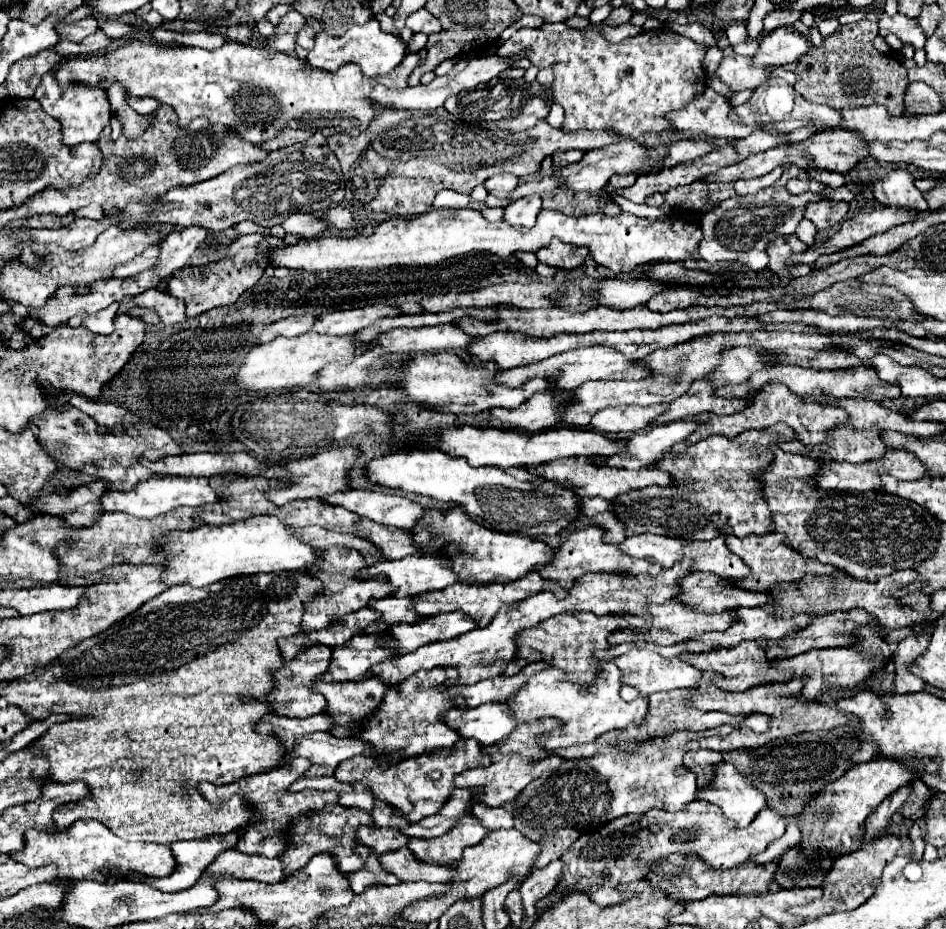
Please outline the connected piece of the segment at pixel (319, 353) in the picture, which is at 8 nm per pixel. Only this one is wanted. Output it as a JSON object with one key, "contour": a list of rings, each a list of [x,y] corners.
{"contour":[[[308,331],[304,335],[296,335],[292,339],[276,337],[274,341],[266,345],[256,345],[248,351],[246,359],[238,367],[236,375],[236,387],[246,391],[278,391],[278,389],[290,389],[290,387],[308,387],[316,373],[326,363],[342,363],[346,365],[356,355],[360,355],[368,345],[354,347],[352,335],[344,337],[330,337],[330,335],[318,335],[314,331]]]}

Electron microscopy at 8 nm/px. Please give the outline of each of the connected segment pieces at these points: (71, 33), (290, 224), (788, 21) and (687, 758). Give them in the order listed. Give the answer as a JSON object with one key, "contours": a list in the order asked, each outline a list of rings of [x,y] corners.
{"contours":[[[[86,17],[84,21],[74,21],[72,25],[60,25],[60,39],[82,41],[84,37],[98,31],[98,21],[94,17]]],[[[292,213],[280,223],[288,235],[300,235],[300,237],[316,237],[328,229],[324,221],[320,221],[314,215],[308,213]]],[[[772,11],[772,13],[768,13],[768,15],[764,17],[764,27],[762,27],[762,31],[764,31],[764,33],[770,33],[772,29],[794,25],[798,19],[800,19],[800,11]]],[[[706,749],[688,751],[683,758],[684,765],[697,774],[698,789],[709,786],[714,778],[713,769],[722,761],[721,752]]]]}

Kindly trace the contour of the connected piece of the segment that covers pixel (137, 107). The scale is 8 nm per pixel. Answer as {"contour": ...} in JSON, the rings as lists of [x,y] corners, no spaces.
{"contour":[[[130,97],[128,99],[130,107],[142,115],[148,115],[148,113],[154,113],[158,107],[160,107],[160,101],[152,99],[152,97]]]}

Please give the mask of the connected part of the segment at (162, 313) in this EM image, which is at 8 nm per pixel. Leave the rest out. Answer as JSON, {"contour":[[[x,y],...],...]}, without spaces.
{"contour":[[[148,289],[144,293],[140,293],[140,295],[134,295],[134,297],[124,297],[122,303],[120,303],[118,313],[128,315],[128,311],[134,309],[134,307],[146,307],[146,309],[154,311],[160,317],[160,321],[166,323],[166,325],[186,321],[186,317],[184,317],[184,301],[174,299],[172,295],[162,293],[158,289]]]}

